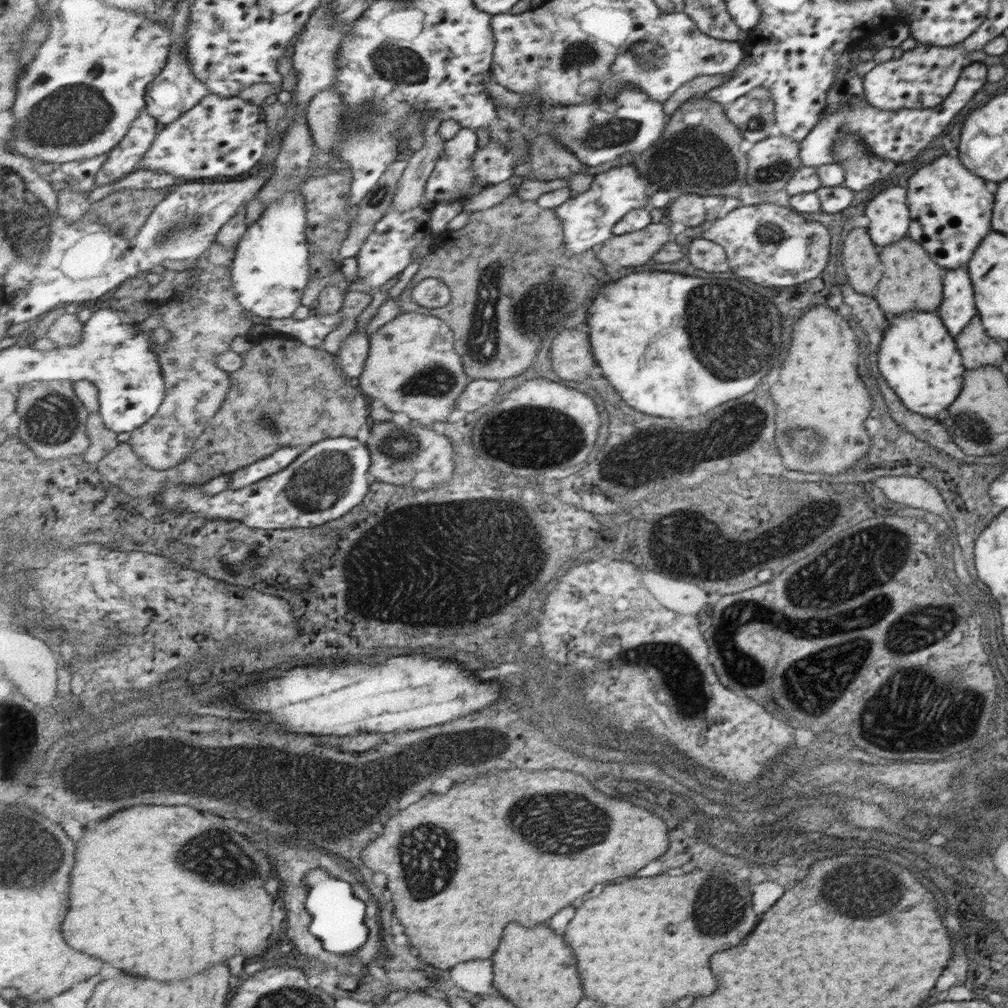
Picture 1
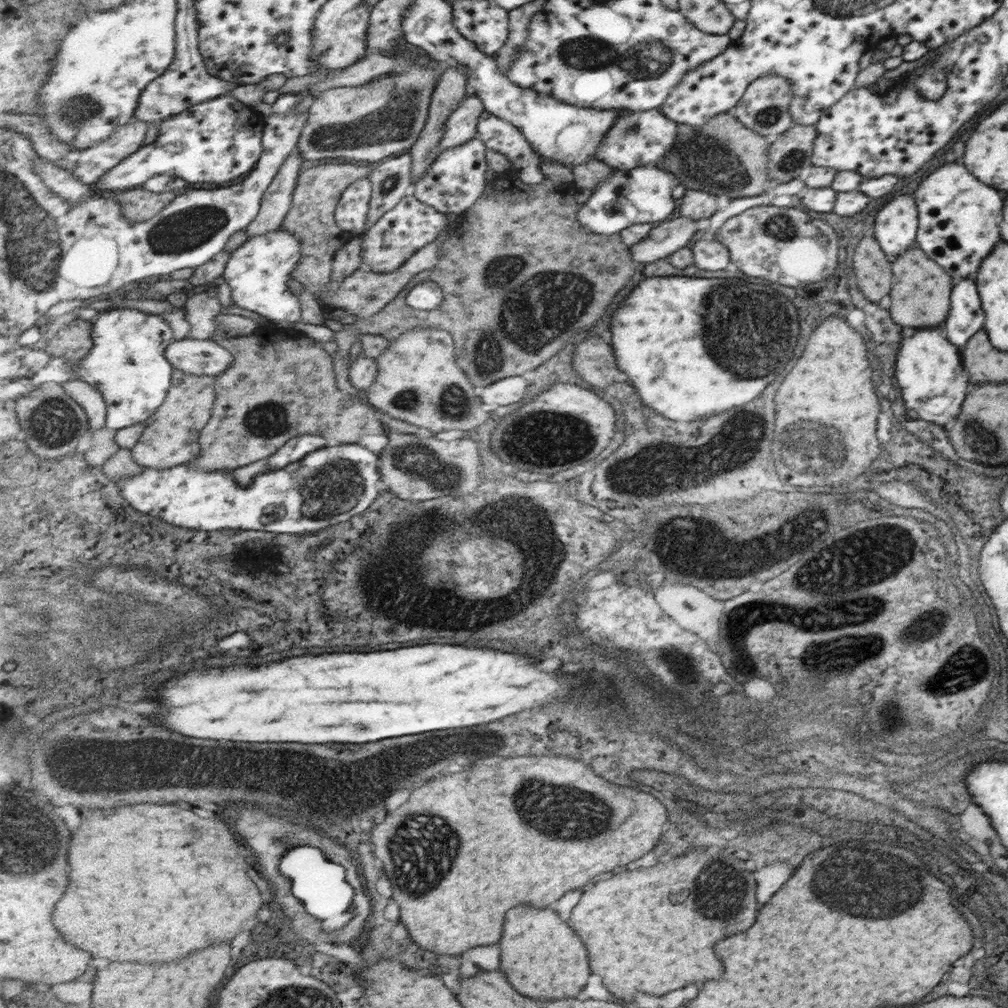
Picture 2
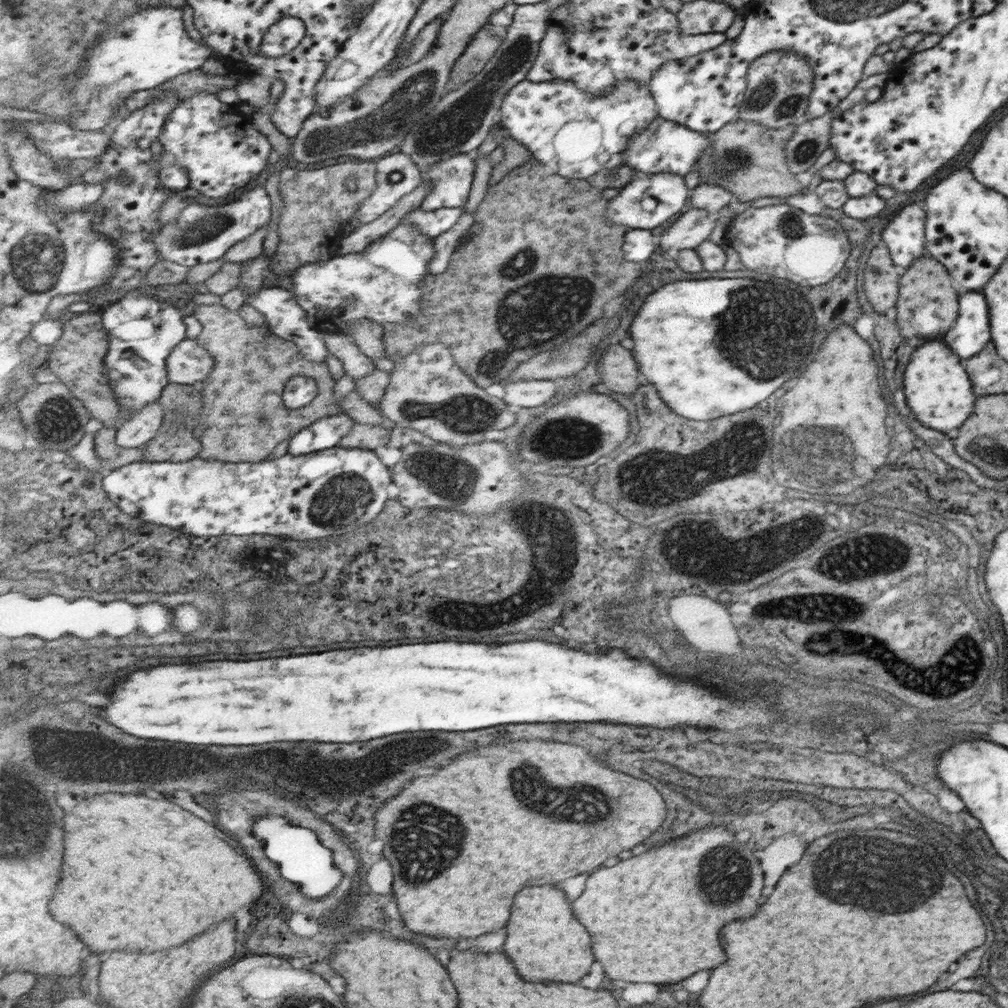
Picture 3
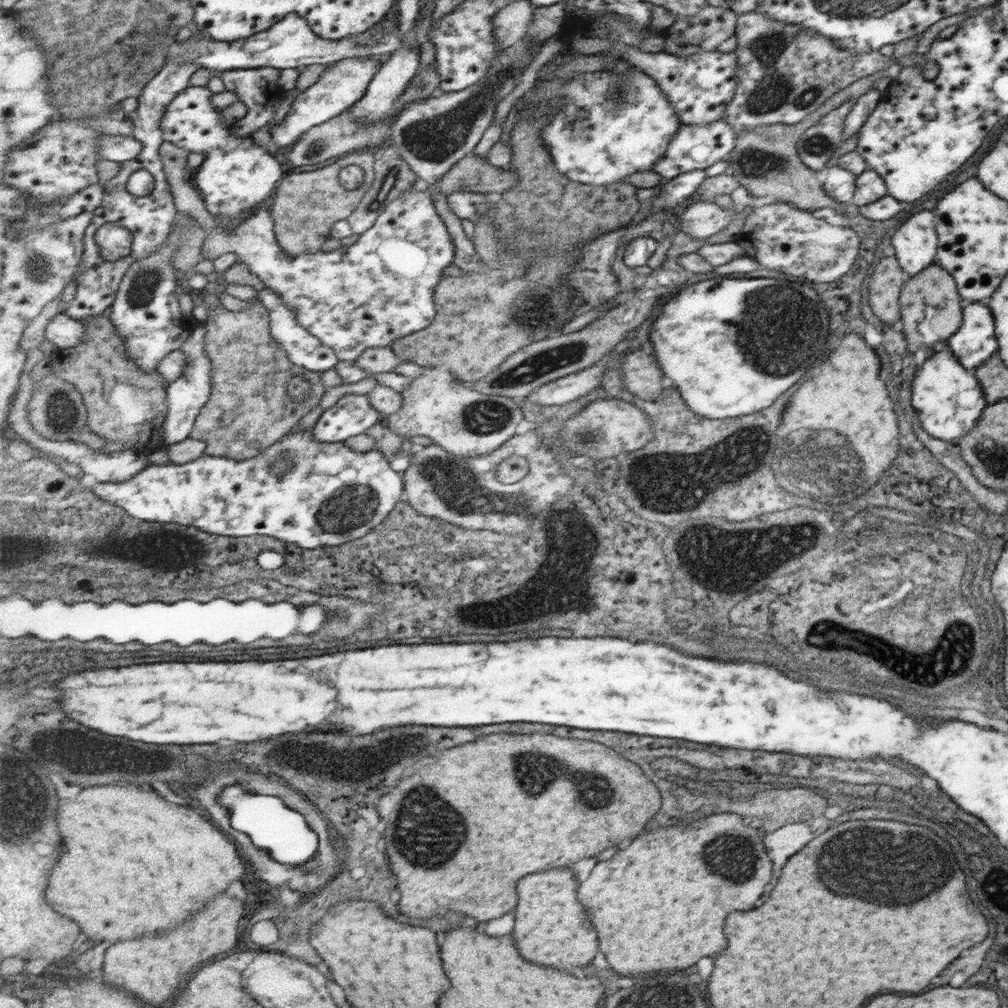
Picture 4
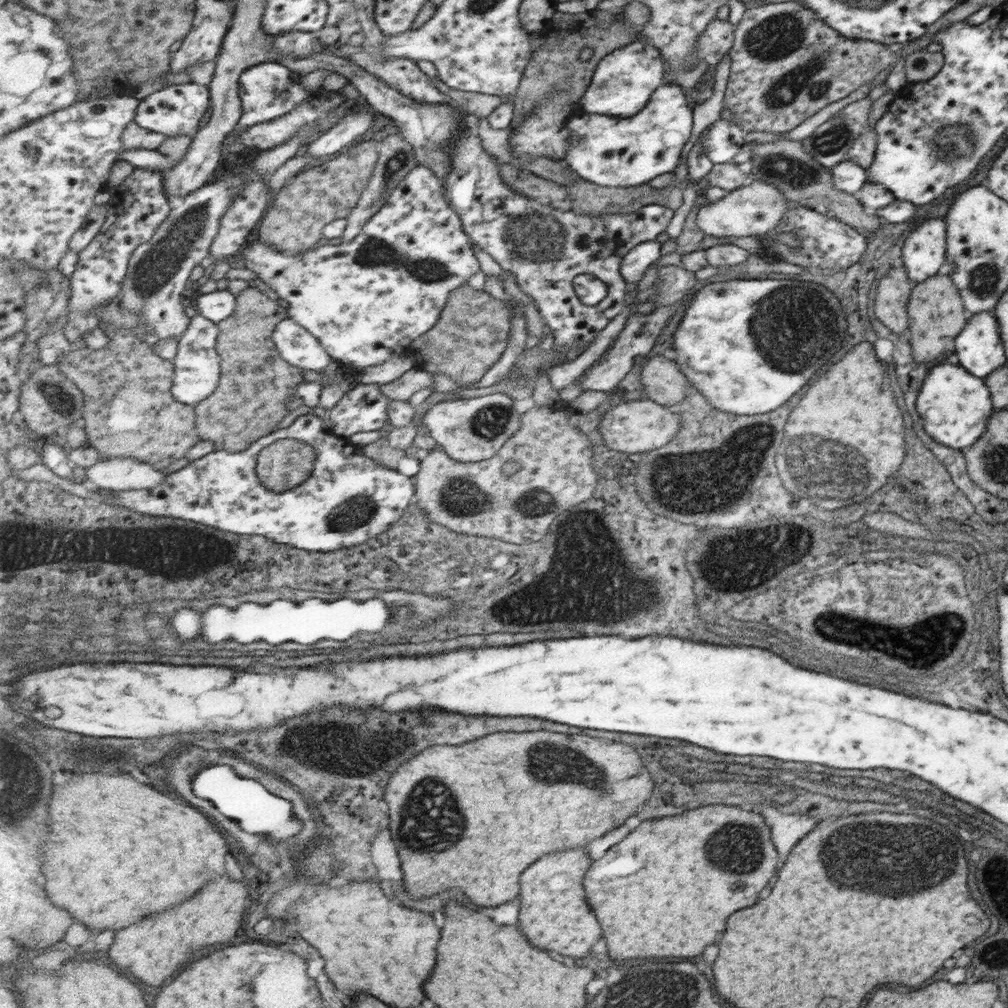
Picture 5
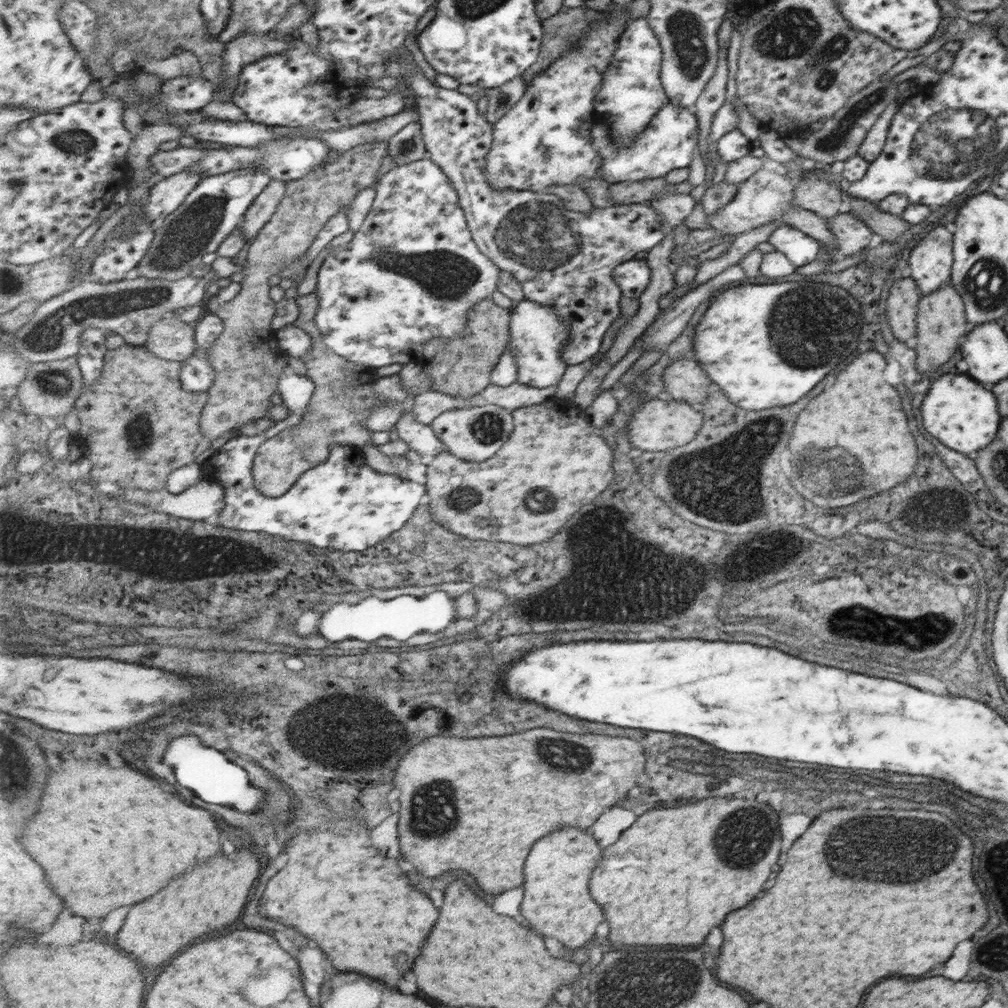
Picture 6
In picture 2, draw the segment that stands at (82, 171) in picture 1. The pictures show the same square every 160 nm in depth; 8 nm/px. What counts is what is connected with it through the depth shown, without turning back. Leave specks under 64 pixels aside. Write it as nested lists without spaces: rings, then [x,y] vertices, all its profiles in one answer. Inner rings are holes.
[[[137,120],[137,123],[120,126],[111,138],[80,151],[74,175],[88,185],[96,184],[107,171],[145,146],[143,140],[147,138],[149,125],[150,122]]]

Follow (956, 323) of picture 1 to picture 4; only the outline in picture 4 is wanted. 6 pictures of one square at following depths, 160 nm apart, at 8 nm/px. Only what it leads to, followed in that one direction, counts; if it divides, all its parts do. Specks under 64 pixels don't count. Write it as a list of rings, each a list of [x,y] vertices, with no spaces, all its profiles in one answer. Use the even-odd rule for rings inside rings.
[[[968,302],[963,310],[963,330],[959,330],[959,334],[955,334],[955,338],[947,344],[963,366],[979,366],[991,352],[997,350],[989,308],[979,302]],[[936,352],[915,370],[911,384],[911,406],[915,408],[925,432],[933,438],[956,443],[975,424],[977,416],[985,408],[985,400],[973,374],[961,368],[949,352]]]

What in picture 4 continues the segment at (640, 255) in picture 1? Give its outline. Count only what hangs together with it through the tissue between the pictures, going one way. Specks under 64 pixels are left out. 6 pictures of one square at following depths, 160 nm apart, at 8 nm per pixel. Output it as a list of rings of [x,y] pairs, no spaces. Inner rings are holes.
[[[695,200],[680,215],[679,228],[691,238],[702,240],[725,228],[741,210],[742,208],[739,208],[735,211],[733,203],[731,209],[723,209],[710,201]]]

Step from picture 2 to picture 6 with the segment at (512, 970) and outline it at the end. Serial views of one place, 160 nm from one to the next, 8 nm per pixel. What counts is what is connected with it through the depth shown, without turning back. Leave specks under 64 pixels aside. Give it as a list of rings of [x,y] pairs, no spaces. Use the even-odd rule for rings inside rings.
[[[563,828],[539,840],[527,860],[525,902],[521,908],[531,926],[535,926],[545,936],[557,938],[569,948],[583,948],[587,942],[591,942],[597,934],[597,926],[605,920],[605,916],[601,906],[597,906],[597,902],[591,898],[589,880],[593,872],[575,870],[595,870],[601,858],[603,850],[599,842],[591,834],[577,828]]]

